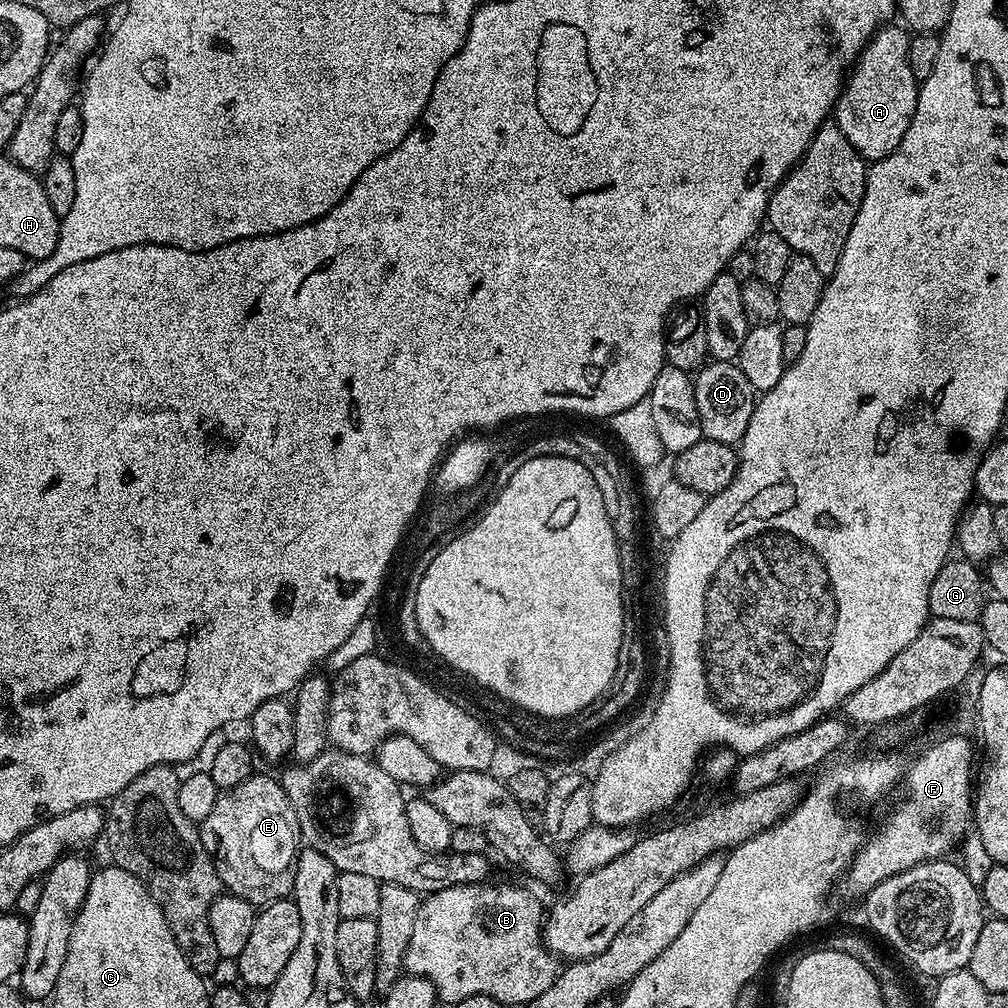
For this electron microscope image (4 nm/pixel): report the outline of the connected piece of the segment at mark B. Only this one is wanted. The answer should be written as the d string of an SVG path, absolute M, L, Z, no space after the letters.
M492 883L450 886L431 893L421 903L414 934L410 934L410 946L404 955L404 968L435 986L441 1001L455 1002L470 998L470 994L486 994L506 1006L531 1005L556 981L558 960L544 945L545 905L540 905L539 898L524 888L512 884L499 888Z

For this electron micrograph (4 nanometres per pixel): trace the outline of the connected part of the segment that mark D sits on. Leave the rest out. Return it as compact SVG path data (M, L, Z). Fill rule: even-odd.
M712 360L705 363L694 376L694 398L698 406L701 437L705 440L713 440L723 444L739 445L740 439L746 434L746 426L750 426L750 418L754 414L758 399L756 389L750 386L746 374L742 374L739 363L726 360Z

